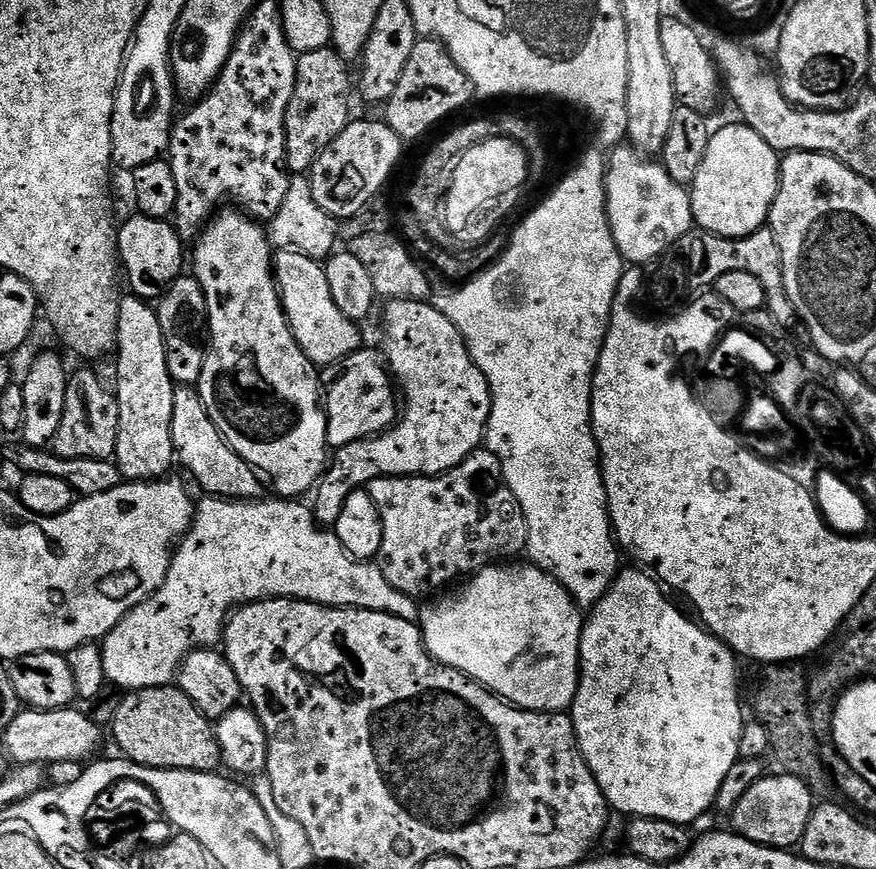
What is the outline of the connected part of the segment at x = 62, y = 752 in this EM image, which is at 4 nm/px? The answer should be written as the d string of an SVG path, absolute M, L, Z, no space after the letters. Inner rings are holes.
M69 706L66 708L59 708L58 710L50 710L49 712L38 712L35 710L21 710L21 712L14 718L14 722L10 722L10 726L2 733L2 744L3 751L7 752L9 761L15 762L17 765L22 764L38 764L41 766L49 766L48 764L72 764L75 760L84 760L87 761L89 758L87 756L92 756L96 752L96 747L100 744L100 734L102 734L102 728L96 725L90 720L90 718L83 711L81 713L76 706Z

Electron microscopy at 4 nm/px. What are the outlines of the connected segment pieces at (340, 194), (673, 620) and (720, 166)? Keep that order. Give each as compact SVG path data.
M353 119L314 162L310 173L314 202L318 202L318 206L337 221L358 214L358 210L383 193L380 191L391 178L404 147L405 141L383 119Z
M627 570L621 571L608 587L608 593L606 593L597 604L592 605L590 611L587 613L586 619L584 620L584 629L582 630L582 638L580 639L580 685L578 686L576 697L574 698L574 702L570 709L572 725L576 731L580 752L584 755L584 761L590 766L590 770L594 774L594 778L602 790L602 794L607 798L609 809L616 811L617 808L618 811L625 812L625 817L628 818L633 816L645 816L646 818L658 818L659 820L665 820L666 822L692 826L692 823L694 823L695 820L707 810L707 808L711 809L713 805L715 805L716 795L718 794L718 790L722 790L722 782L726 779L726 774L729 772L730 766L734 766L734 762L740 759L740 755L738 754L738 742L742 738L742 730L746 723L746 715L744 716L743 710L740 709L740 692L736 689L736 663L738 663L738 660L732 649L729 648L727 644L723 644L717 636L713 636L707 628L701 626L695 619L692 619L693 621L687 620L687 618L684 617L666 597L664 597L664 595L666 595L665 589L661 587L661 585L657 583L647 571L636 571L640 572L627 572Z
M743 122L711 133L706 158L690 185L692 218L703 231L716 236L748 236L769 223L772 203L780 189L781 157Z

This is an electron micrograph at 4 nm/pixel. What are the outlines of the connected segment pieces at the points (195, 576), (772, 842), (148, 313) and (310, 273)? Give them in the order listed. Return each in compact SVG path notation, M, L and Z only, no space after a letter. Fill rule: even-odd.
M204 498L197 503L192 517L192 526L184 533L184 539L176 546L172 554L170 570L162 582L159 590L146 602L134 606L114 626L111 634L104 637L102 641L102 662L104 663L104 674L109 685L117 684L120 690L135 690L138 688L163 688L171 685L177 679L180 666L191 652L197 650L212 650L221 643L224 634L224 625L230 613L245 605L254 604L257 600L305 600L311 604L324 604L328 608L361 608L362 610L374 610L394 614L394 618L402 618L406 622L416 624L420 619L421 605L413 597L402 594L402 590L394 590L390 582L386 582L386 574L382 574L379 563L367 560L353 560L342 546L342 542L336 537L335 531L325 530L316 523L316 518L311 507L308 508L296 498L261 498L251 502L247 500L225 500L223 498Z
M764 775L754 782L754 786L750 786L750 790L746 790L746 794L742 794L742 802L738 802L736 809L730 813L730 828L737 836L744 836L755 844L792 850L804 837L812 817L814 793L806 782L796 776L779 775Z
M131 294L121 299L114 356L117 356L114 395L118 402L115 464L120 468L123 479L128 482L167 477L176 456L176 447L172 441L172 419L177 385L172 382L166 362L162 326L158 322L155 307L149 301Z
M280 250L274 256L274 275L280 292L280 304L292 327L298 346L312 359L313 364L339 365L351 352L361 347L357 325L346 318L330 294L330 282L326 282L321 261L311 260L291 250Z

